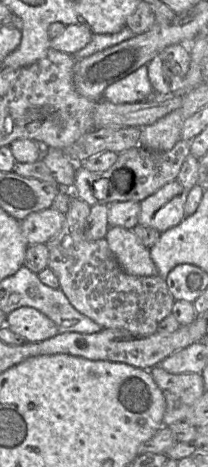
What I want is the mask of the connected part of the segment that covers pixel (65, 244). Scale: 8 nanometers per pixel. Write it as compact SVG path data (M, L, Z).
M72 195L62 228L45 243L49 251L48 268L58 278L60 289L70 304L103 329L126 330L136 336L152 335L157 331L159 323L171 313L175 299L169 292L165 279L159 275L133 276L126 274L116 261L105 238L90 241L84 237L85 222L90 214L90 208L88 203L76 195Z

